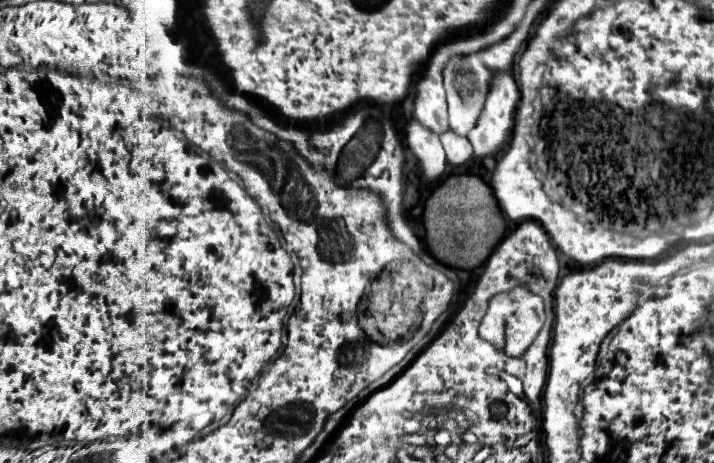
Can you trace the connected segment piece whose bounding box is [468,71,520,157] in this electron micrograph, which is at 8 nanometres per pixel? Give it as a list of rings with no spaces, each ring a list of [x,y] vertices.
[[[510,71],[496,73],[492,77],[490,89],[492,91],[486,95],[486,103],[476,121],[476,127],[468,133],[476,157],[496,153],[510,139],[514,111],[520,99],[518,85]]]

